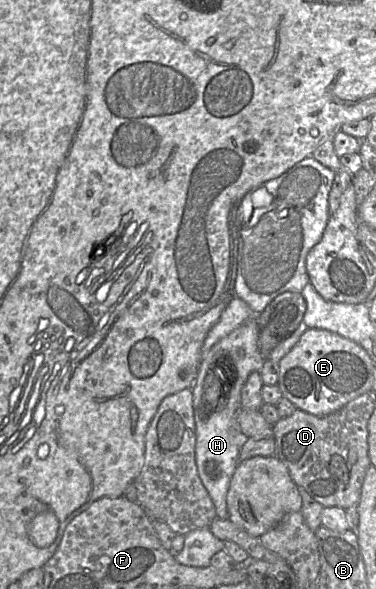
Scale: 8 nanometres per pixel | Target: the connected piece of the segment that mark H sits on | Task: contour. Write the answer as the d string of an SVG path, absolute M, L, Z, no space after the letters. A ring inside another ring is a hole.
M251 317L251 318L250 318L250 319L248 319L248 320L247 320L247 321L246 321L246 322L244 322L244 323L243 323L243 324L241 324L241 325L240 325L240 326L239 326L239 327L237 327L237 328L236 328L236 329L235 329L235 330L233 330L233 331L232 331L232 332L231 332L231 333L230 333L230 334L228 334L228 335L227 335L227 336L225 336L225 337L224 337L224 338L222 338L222 339L221 339L221 340L220 340L220 341L218 341L218 342L217 342L217 343L216 343L216 344L214 344L214 345L213 345L213 346L212 346L212 347L211 347L211 349L210 349L210 350L209 350L209 352L208 352L208 353L207 353L207 354L206 354L206 355L205 355L205 356L204 356L204 357L203 357L203 358L202 358L202 360L201 360L201 363L200 363L200 367L199 367L199 370L198 370L198 374L197 374L197 377L196 377L196 379L195 379L195 382L194 382L194 383L193 383L193 385L192 385L192 387L191 387L191 390L192 390L192 396L193 396L193 410L194 410L194 419L195 419L195 428L196 428L196 445L195 445L195 458L196 458L196 465L197 465L197 469L198 469L198 472L199 472L199 476L200 476L200 479L201 479L201 481L202 481L202 483L203 483L203 485L204 485L204 486L205 486L205 488L206 488L206 490L207 490L207 491L208 491L208 494L209 494L209 496L210 496L210 497L211 497L211 499L212 499L212 501L213 501L213 504L214 504L214 506L215 506L215 510L216 510L216 515L217 515L217 517L218 517L218 518L220 518L220 519L228 519L228 511L227 511L227 492L228 492L228 489L229 489L229 486L230 486L230 481L231 481L231 478L232 478L232 476L233 476L233 473L234 473L234 471L235 471L235 469L236 469L236 467L237 467L237 465L238 465L238 464L239 464L239 453L240 453L240 449L241 449L241 447L242 447L242 446L243 446L243 444L244 444L244 443L245 443L245 442L246 442L246 439L248 439L248 438L247 438L247 437L246 437L246 436L245 436L245 435L244 435L244 434L243 434L243 433L242 433L242 432L241 432L241 429L240 429L240 427L239 427L239 426L238 426L238 423L237 423L237 418L236 418L236 415L237 415L237 412L238 412L238 410L239 410L239 408L241 408L241 407L242 407L242 406L241 406L241 391L242 391L242 388L243 388L243 386L244 386L244 385L245 385L245 383L246 383L246 381L247 381L247 378L248 378L248 376L249 376L249 375L250 375L250 374L251 374L251 373L252 373L252 372L261 372L261 369L262 369L262 367L263 367L263 366L264 366L264 363L265 363L265 361L266 361L266 359L265 359L265 358L264 358L264 357L263 357L263 356L262 356L262 355L261 355L261 354L260 354L260 352L259 352L259 349L258 349L258 335L259 335L259 327L258 327L258 323L257 323L257 320L256 320L256 317ZM237 349L243 349L243 350L244 350L244 356L237 356L237 354L236 354L236 350L237 350ZM226 356L228 356L228 360L229 360L229 358L230 358L230 360L231 360L231 362L232 362L232 363L233 363L233 364L234 364L234 366L235 366L235 378L234 378L234 383L232 383L232 386L231 386L231 387L230 387L230 388L229 388L229 393L230 393L230 394L232 394L232 400L231 400L231 402L230 402L230 403L229 403L229 406L228 406L228 407L224 407L224 406L219 406L219 405L215 405L215 391L217 391L217 390L218 390L218 391L219 391L219 392L225 392L225 391L226 391L226 392L227 392L227 391L228 391L228 374L225 374L225 368L223 368L223 359L225 359L225 357L226 357Z

